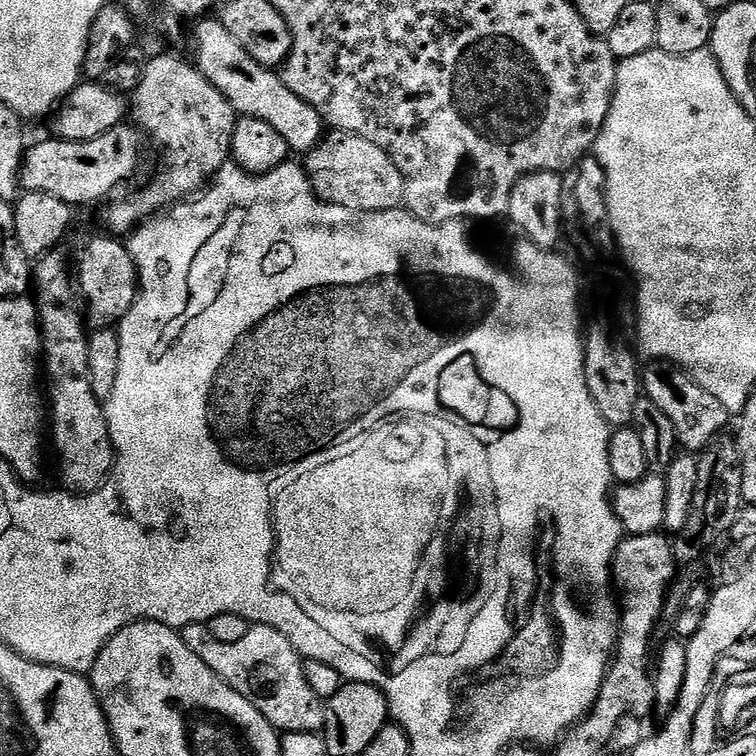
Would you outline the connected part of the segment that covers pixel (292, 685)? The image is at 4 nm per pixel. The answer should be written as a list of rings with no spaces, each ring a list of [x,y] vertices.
[[[191,624],[182,629],[182,635],[186,646],[190,646],[190,650],[194,650],[194,654],[198,654],[198,658],[202,658],[202,662],[206,662],[206,666],[218,674],[218,678],[225,680],[238,694],[242,694],[242,698],[250,701],[273,728],[281,733],[320,732],[323,729],[325,701],[320,700],[314,690],[310,690],[304,660],[281,632],[265,624],[253,624],[238,642],[218,642],[218,638],[210,634],[207,624]]]

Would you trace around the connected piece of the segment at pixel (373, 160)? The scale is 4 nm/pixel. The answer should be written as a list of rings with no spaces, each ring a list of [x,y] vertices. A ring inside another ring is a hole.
[[[329,131],[303,157],[302,167],[308,173],[314,194],[326,204],[342,206],[355,212],[394,212],[404,203],[404,179],[398,166],[394,166],[390,154],[386,154],[382,146],[374,146],[374,142],[366,142],[366,138],[358,134]]]

